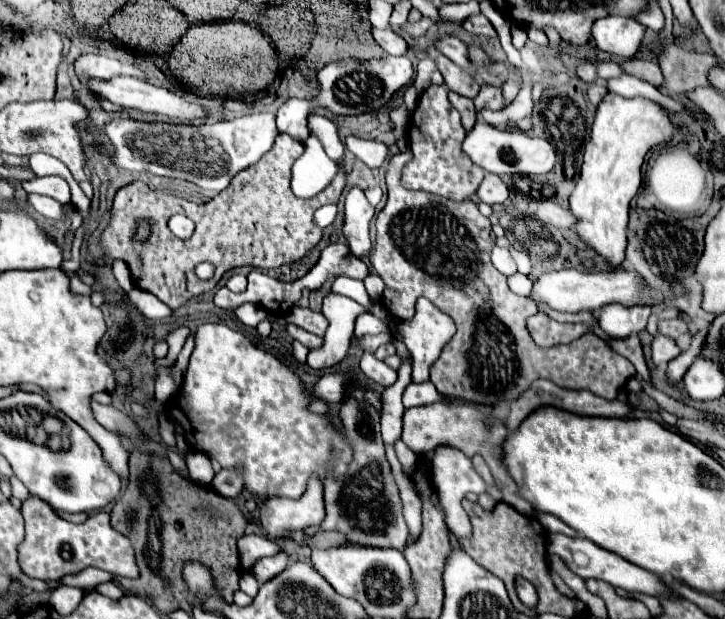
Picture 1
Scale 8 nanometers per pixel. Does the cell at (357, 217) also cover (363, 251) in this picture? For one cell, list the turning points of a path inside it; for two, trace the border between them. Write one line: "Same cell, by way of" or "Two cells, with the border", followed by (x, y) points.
Same cell, by way of (364, 247)

